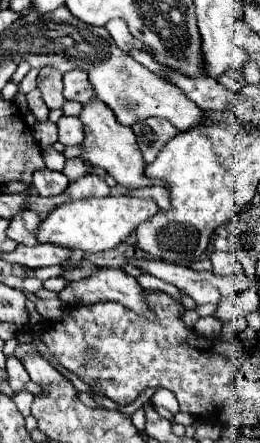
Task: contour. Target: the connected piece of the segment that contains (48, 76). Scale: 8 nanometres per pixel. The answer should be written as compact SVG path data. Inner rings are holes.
M52 67L41 69L37 77L37 89L41 91L49 109L63 107L65 97L61 93L63 91L63 75L60 71L55 71Z

